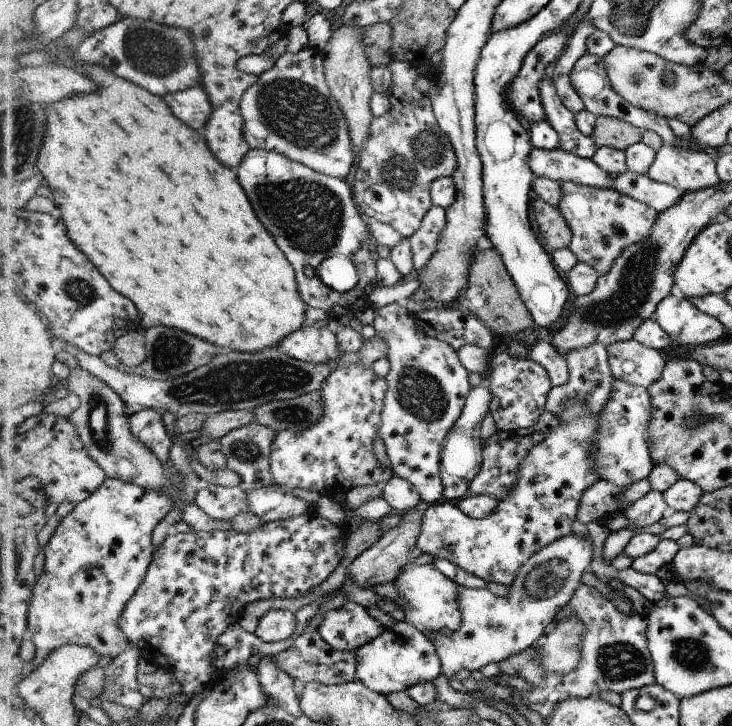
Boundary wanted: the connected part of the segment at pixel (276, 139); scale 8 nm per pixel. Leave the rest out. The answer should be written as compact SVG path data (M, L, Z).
M305 47L295 54L285 52L273 66L259 76L258 82L250 88L243 99L246 139L252 149L275 151L289 160L307 165L322 175L346 179L354 160L354 144L351 128L339 102L331 96L330 86L326 86L322 60L313 47Z

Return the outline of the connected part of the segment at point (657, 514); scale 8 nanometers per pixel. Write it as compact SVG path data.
M651 489L646 496L625 511L625 517L638 527L648 526L658 523L664 516L668 508L664 501L663 494Z

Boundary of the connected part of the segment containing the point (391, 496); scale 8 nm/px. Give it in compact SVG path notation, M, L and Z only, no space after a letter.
M393 475L388 481L382 497L390 504L393 513L404 514L414 510L414 508L422 501L418 490L410 481L402 479L397 475Z

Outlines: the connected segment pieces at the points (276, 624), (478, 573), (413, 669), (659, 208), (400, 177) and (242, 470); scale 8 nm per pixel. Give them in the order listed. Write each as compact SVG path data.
M270 610L260 618L256 636L266 643L278 642L290 636L295 629L295 615L288 610Z
M584 401L564 405L560 426L550 430L545 440L532 448L520 466L518 486L507 498L499 500L491 516L472 519L465 516L455 502L443 500L432 504L425 511L417 540L422 554L450 560L487 584L512 587L519 569L536 552L572 532L578 502L582 502L589 487L601 480L595 464L599 414L591 411Z
M394 621L392 628L371 637L369 643L356 650L356 655L356 680L384 696L406 691L419 683L434 681L442 671L442 662L435 646L414 625L405 622Z
M627 171L618 177L613 177L614 190L630 196L643 204L654 208L658 214L666 212L675 202L678 202L686 192L674 186L652 181L647 174L638 174Z
M395 60L388 65L388 68L393 73L393 83L386 92L391 106L386 115L372 120L368 140L362 146L351 182L356 204L360 206L361 212L364 212L364 215L369 218L390 224L402 237L408 239L419 231L427 213L431 211L433 206L431 185L440 177L455 175L459 160L450 138L444 130L439 128L431 98L416 88L416 80L420 75L418 69L412 67L408 62Z
M253 421L221 440L224 453L229 456L229 468L243 478L242 488L277 488L271 484L268 460L277 434Z

